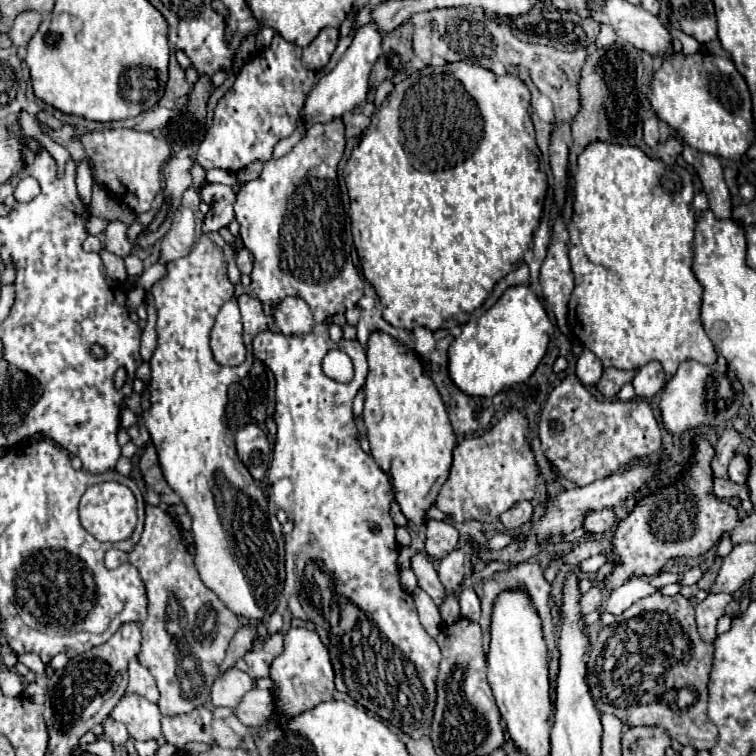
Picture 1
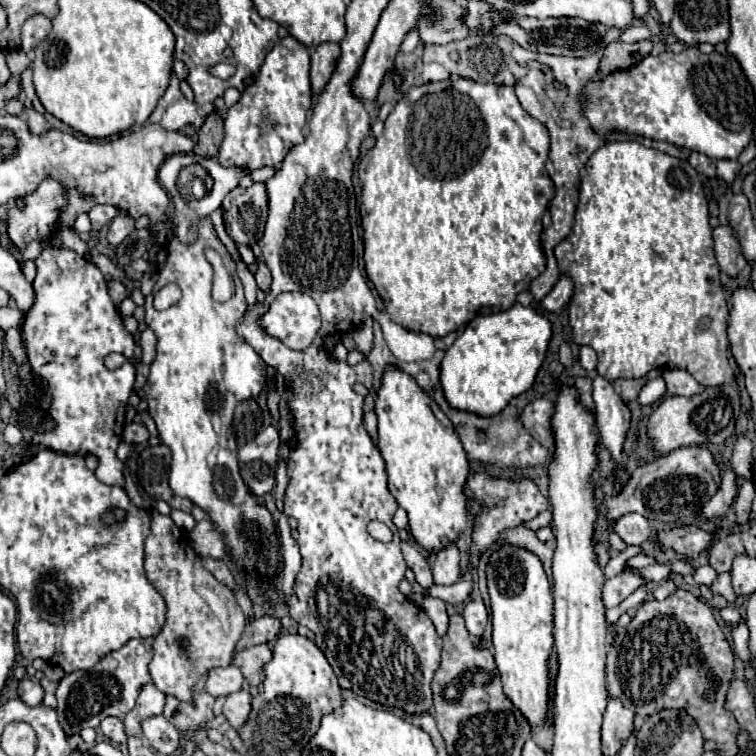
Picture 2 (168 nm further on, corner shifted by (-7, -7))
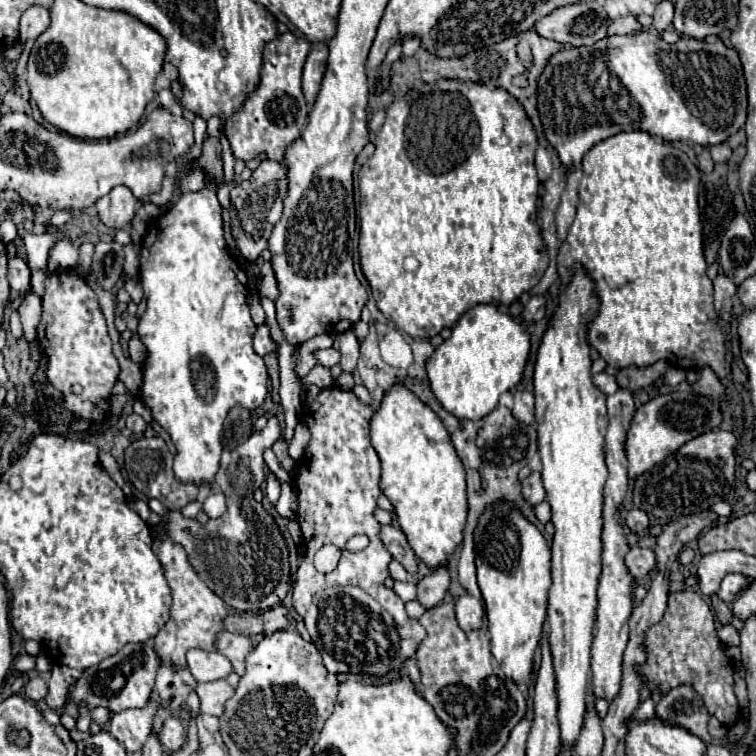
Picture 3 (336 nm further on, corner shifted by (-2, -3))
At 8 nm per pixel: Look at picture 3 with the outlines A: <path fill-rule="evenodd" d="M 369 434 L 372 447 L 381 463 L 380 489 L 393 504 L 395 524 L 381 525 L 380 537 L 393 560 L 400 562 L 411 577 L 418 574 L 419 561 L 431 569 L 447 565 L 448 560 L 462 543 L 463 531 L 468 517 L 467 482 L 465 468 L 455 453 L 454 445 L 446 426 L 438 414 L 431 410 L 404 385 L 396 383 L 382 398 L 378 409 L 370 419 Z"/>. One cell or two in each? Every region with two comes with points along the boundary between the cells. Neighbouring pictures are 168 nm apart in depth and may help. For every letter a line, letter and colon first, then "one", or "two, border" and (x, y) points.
A: two, border (395, 522), (405, 535), (418, 561)

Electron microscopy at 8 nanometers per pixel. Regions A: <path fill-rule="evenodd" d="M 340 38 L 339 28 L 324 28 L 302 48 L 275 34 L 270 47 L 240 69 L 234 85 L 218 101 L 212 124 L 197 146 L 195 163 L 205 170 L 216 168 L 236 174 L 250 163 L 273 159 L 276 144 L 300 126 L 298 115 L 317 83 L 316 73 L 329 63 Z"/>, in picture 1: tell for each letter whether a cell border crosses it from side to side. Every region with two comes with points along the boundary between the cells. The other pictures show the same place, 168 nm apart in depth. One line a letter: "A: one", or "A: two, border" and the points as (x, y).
A: two, border (303, 48), (301, 55), (302, 63), (316, 72)

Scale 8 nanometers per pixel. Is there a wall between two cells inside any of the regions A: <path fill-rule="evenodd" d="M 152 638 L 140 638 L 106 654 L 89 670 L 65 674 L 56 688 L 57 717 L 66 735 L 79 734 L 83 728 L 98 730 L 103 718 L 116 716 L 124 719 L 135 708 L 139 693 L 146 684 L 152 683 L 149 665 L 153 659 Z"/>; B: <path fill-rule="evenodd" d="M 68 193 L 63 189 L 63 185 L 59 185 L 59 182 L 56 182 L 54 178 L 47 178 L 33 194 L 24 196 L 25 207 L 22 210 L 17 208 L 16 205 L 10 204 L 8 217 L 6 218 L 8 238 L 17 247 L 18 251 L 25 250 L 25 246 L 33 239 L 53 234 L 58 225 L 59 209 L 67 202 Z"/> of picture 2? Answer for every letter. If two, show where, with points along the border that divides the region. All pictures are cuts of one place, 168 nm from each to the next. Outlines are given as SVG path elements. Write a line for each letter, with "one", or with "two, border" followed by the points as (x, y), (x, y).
A: one
B: one

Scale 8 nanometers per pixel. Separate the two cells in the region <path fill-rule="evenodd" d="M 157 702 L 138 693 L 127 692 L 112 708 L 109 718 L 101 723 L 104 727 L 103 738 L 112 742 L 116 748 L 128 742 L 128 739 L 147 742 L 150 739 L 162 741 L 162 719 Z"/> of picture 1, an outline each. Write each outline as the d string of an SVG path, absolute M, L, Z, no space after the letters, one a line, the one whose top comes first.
M131 692L124 693L109 714L109 718L123 723L131 739L138 742L162 741L162 717L157 702Z
M106 718L101 725L104 727L102 737L112 742L116 748L122 748L128 742L128 739L131 738L123 723L116 722L112 718Z

